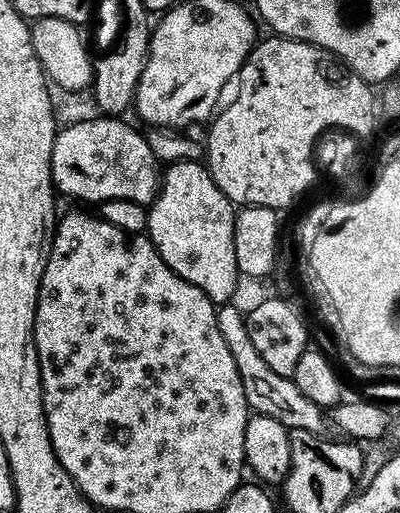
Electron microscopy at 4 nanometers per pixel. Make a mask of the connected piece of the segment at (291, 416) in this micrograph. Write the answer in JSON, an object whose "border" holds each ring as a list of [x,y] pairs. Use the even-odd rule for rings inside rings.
{"border":[[[227,303],[218,309],[218,326],[220,335],[224,335],[224,343],[232,351],[232,359],[236,359],[236,367],[240,371],[240,383],[244,383],[244,399],[255,413],[272,415],[272,419],[280,419],[287,429],[299,429],[309,433],[321,434],[322,428],[327,428],[328,417],[323,406],[312,403],[296,387],[296,383],[284,375],[276,375],[264,359],[260,359],[260,351],[252,347],[252,339],[248,339],[248,327],[243,310],[237,309],[237,304]]]}

